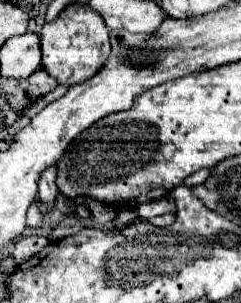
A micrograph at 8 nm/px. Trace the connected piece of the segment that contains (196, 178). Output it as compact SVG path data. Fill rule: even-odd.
M200 169L198 173L192 173L190 177L186 177L186 181L184 181L184 185L186 187L194 187L194 185L202 185L208 177L210 177L210 169Z

